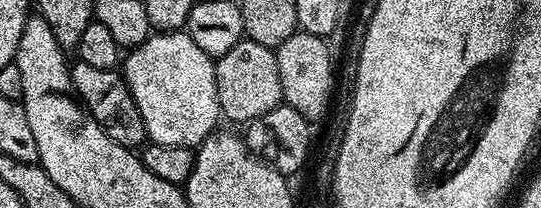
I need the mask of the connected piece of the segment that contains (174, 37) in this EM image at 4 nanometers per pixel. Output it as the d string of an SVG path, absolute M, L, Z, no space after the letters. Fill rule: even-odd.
M185 30L152 33L139 47L129 48L127 55L130 56L124 59L124 78L136 101L136 109L140 109L140 117L144 117L144 129L149 142L197 149L208 136L215 134L220 120L215 60L204 53L204 49L200 49L200 45L196 45L196 41L192 41Z

